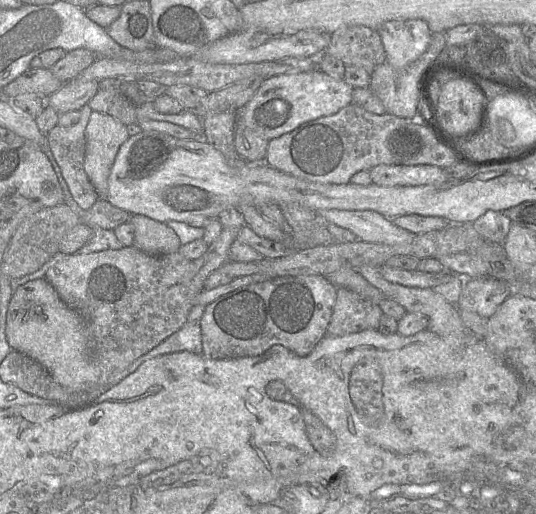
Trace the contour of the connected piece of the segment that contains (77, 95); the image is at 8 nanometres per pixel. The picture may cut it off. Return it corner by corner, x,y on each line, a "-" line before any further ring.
77,77
62,86
47,98
50,105
60,115
73,111
81,110
95,96
99,90
98,80
81,80

